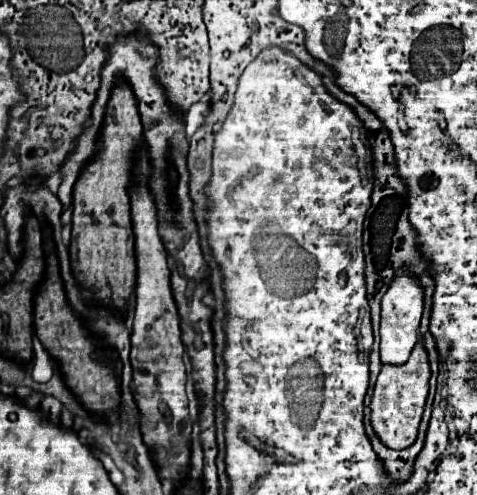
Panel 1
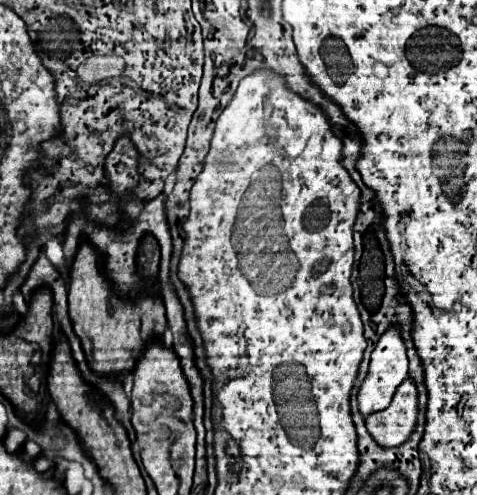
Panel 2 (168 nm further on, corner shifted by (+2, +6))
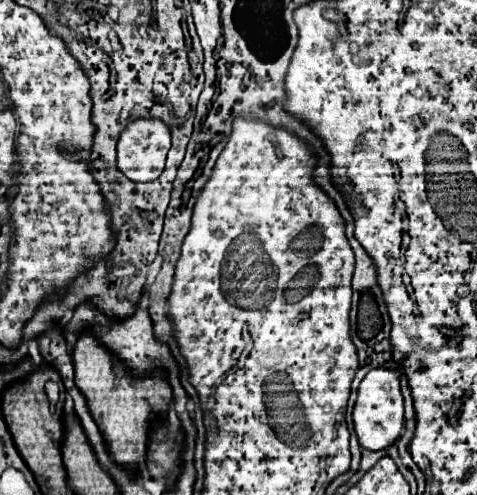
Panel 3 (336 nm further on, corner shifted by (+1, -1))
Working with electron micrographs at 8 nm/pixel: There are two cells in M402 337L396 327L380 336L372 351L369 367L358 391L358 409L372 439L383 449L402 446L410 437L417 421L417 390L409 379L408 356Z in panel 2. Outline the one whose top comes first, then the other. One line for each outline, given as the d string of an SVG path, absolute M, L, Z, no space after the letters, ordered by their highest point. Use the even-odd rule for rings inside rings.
M396 327L388 329L388 332L380 336L380 340L372 351L367 374L358 391L358 409L364 420L372 414L383 412L383 409L391 404L399 385L409 377L406 351L405 343Z
M407 378L399 385L391 404L383 412L367 417L365 426L376 444L383 449L402 446L416 425L417 401L415 384Z

